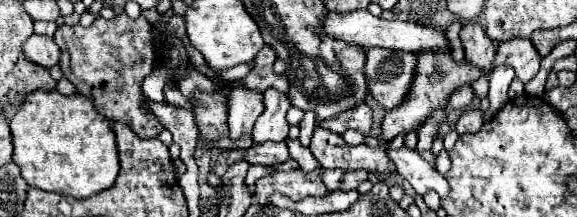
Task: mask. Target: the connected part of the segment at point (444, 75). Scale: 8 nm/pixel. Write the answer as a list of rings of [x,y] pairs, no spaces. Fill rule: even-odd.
[[[423,52],[423,54],[417,54],[417,70],[415,70],[415,78],[413,78],[413,86],[411,86],[409,98],[407,98],[405,104],[401,104],[399,108],[389,110],[385,114],[381,138],[383,140],[393,140],[401,132],[411,132],[411,128],[417,130],[423,124],[423,120],[429,116],[429,112],[433,108],[441,108],[443,106],[443,102],[449,96],[449,92],[453,92],[459,86],[465,86],[465,84],[475,82],[483,74],[485,72],[481,68],[469,64],[467,60],[453,62],[453,58],[451,58],[449,52],[441,52],[441,54]]]

